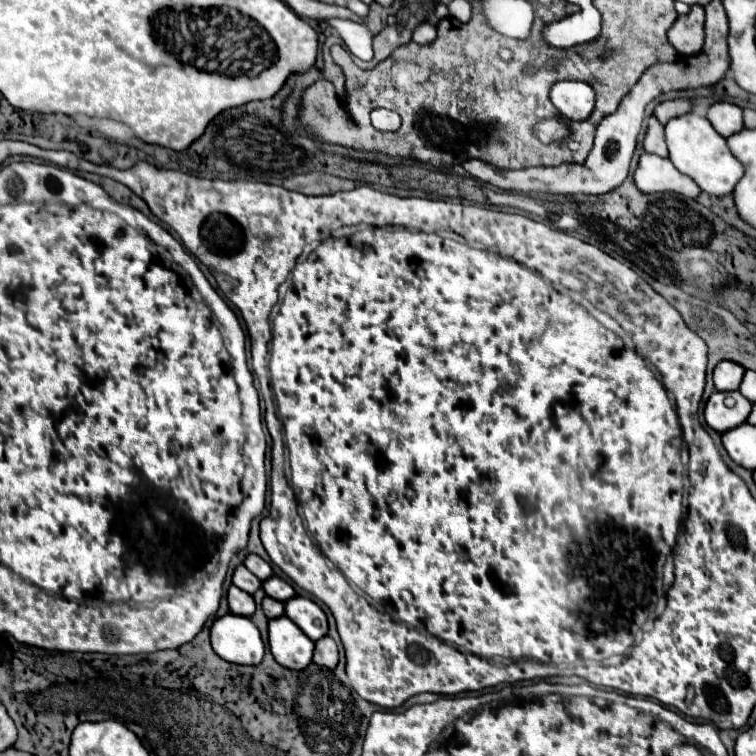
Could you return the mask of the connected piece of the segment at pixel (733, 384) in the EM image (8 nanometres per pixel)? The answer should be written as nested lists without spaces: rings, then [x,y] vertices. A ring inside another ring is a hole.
[[[721,362],[713,370],[715,388],[717,390],[723,390],[723,392],[733,392],[733,390],[739,388],[739,384],[743,380],[743,374],[745,374],[745,368],[741,368],[739,364]]]

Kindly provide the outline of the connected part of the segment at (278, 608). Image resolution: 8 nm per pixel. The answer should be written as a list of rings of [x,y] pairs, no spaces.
[[[263,598],[263,612],[267,618],[279,618],[279,616],[283,616],[285,608],[283,608],[283,602],[279,602],[279,600]]]

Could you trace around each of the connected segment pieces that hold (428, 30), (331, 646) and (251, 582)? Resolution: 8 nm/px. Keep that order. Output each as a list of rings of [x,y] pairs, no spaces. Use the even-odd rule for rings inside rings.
[[[423,22],[419,26],[415,26],[413,34],[411,34],[411,42],[415,44],[431,44],[435,40],[435,26]]]
[[[323,636],[321,640],[315,642],[315,654],[313,654],[313,662],[319,666],[327,666],[327,668],[335,668],[339,662],[339,654],[337,654],[337,644],[331,636]]]
[[[243,564],[235,568],[233,572],[233,584],[241,590],[245,590],[247,594],[255,594],[255,590],[261,588],[261,580],[257,580],[257,576],[253,576]]]

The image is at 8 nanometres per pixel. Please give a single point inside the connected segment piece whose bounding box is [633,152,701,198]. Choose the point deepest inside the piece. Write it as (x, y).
(654, 174)

